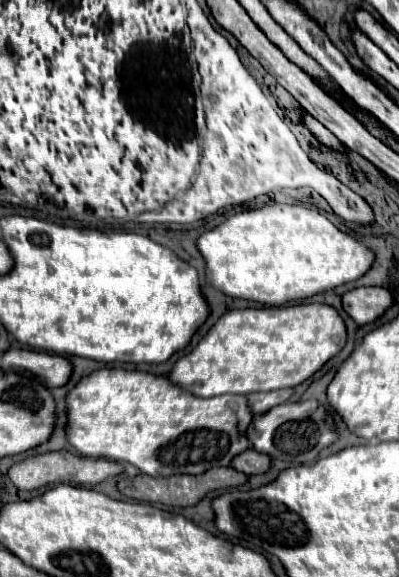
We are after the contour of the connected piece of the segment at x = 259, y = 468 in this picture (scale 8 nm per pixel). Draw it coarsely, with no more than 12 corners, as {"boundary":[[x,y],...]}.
{"boundary":[[247,450],[233,460],[233,468],[251,476],[271,468],[267,454]]}

